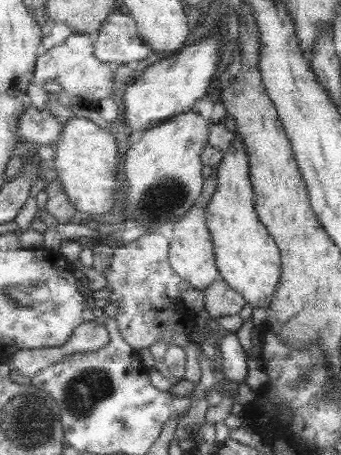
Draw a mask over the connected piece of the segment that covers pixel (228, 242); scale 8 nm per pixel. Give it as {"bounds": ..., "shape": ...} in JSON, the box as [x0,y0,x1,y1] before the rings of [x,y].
{"bounds":[206,132,282,310],"shape":[[[236,132],[232,133],[232,144],[217,164],[216,192],[210,205],[206,207],[209,227],[213,232],[217,249],[220,278],[232,290],[239,292],[253,310],[269,309],[282,272],[280,252],[255,211],[255,196],[250,182],[249,153]]]}

